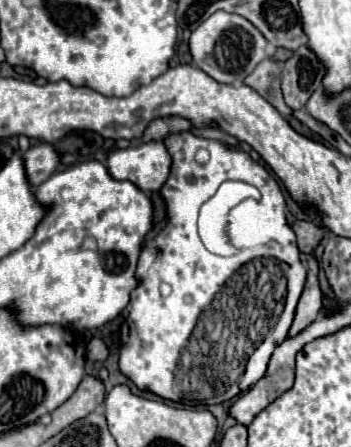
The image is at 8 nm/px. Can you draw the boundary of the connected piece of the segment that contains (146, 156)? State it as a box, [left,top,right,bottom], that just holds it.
[106,141,172,191]

